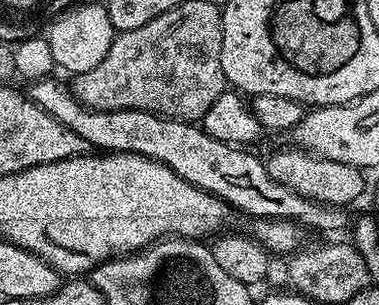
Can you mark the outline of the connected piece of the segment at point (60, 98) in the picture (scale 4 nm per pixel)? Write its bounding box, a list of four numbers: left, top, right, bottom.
[30,76,349,235]

